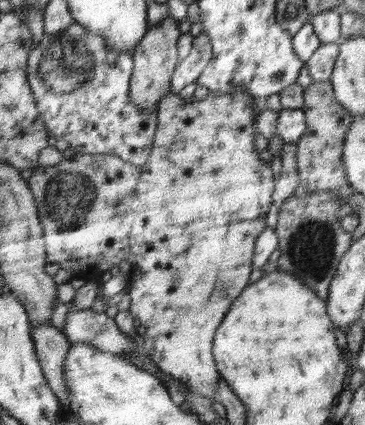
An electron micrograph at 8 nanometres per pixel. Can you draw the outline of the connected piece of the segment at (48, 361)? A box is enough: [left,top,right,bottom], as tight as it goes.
[31,321,70,402]

